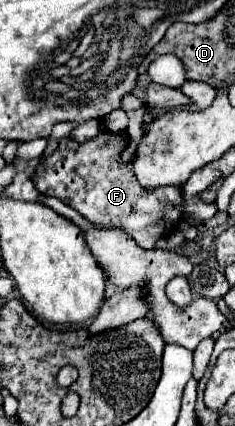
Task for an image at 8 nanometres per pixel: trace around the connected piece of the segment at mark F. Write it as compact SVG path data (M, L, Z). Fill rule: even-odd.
M104 132L84 144L62 138L54 154L38 164L34 186L40 194L60 198L64 204L78 210L90 224L96 224L98 228L120 228L140 248L150 250L156 240L178 230L184 198L182 190L176 186L164 186L156 192L140 188L132 172L132 162L118 162L124 144L124 132Z

